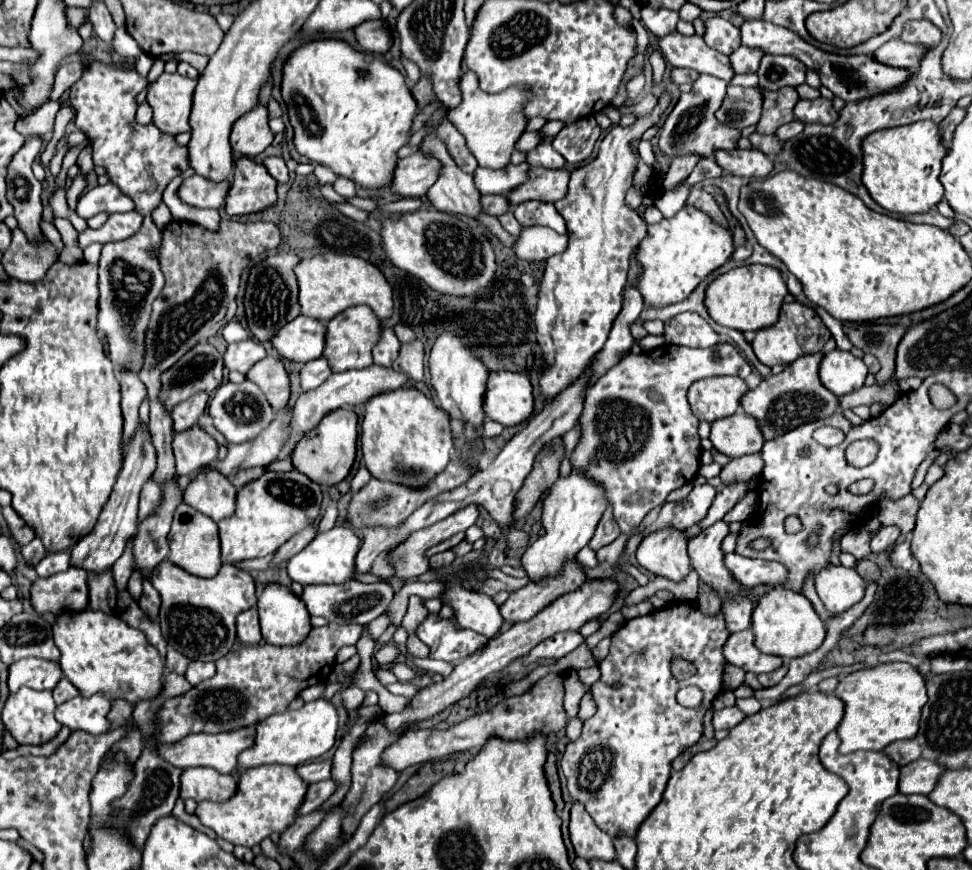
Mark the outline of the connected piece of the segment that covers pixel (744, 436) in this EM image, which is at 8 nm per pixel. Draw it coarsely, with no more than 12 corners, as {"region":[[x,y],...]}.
{"region":[[742,410],[712,424],[710,440],[730,458],[760,452],[760,426]]}

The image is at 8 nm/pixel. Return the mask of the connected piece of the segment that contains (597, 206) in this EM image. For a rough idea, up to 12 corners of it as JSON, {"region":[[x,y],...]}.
{"region":[[636,124],[612,128],[556,202],[568,248],[546,260],[542,392],[584,374],[646,236],[624,202]]}

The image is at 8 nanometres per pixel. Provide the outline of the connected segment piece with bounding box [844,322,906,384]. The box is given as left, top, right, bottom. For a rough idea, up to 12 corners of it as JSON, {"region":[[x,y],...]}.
{"region":[[900,324],[844,326],[856,348],[874,354],[878,384],[894,376]]}

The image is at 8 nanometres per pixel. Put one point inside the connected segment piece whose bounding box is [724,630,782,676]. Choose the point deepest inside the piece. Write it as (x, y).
(739, 650)

